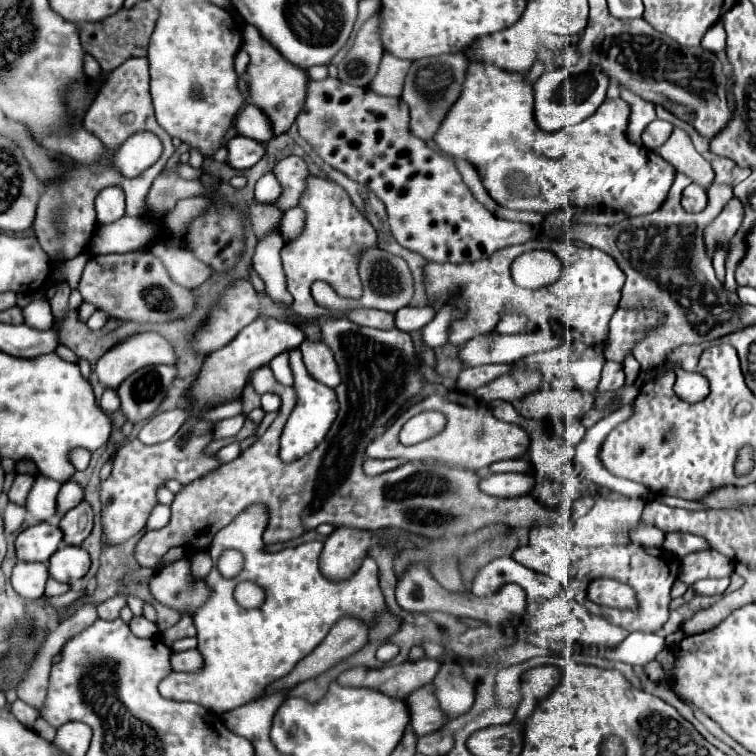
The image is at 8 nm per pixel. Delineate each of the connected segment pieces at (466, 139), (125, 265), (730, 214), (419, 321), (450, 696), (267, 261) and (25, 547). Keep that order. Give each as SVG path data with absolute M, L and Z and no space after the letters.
M471 62L463 92L435 134L435 142L451 158L469 160L477 168L483 186L499 206L541 214L569 206L603 206L629 216L643 216L655 212L665 202L675 180L675 168L651 150L637 148L627 140L627 118L629 106L617 98L605 100L585 122L559 132L543 132L533 120L533 88L525 82L525 74L505 74L495 66Z
M141 252L91 256L83 270L79 292L83 302L93 304L97 310L103 310L119 320L165 322L189 314L193 308L191 292L169 278L159 258Z
M731 198L723 208L723 212L705 230L705 244L709 254L713 254L715 240L721 240L723 244L729 242L733 232L739 228L741 218L743 218L743 202L737 198Z
M405 306L395 312L395 324L399 330L415 332L415 330L421 330L423 326L427 326L435 318L435 314L437 314L437 310L431 306L421 306L421 308Z
M443 664L439 674L435 676L433 684L437 690L439 704L449 718L457 718L457 716L465 714L475 702L473 684L469 684L465 680L465 676L457 664Z
M271 230L263 238L259 238L255 256L253 256L253 268L265 282L265 290L269 290L267 294L271 298L275 298L277 302L283 302L289 306L291 296L285 288L285 274L283 274L281 258L279 258L283 244L285 244L285 240L279 230Z
M49 522L29 526L15 540L17 560L47 562L51 554L61 546L61 540L63 540L63 534L59 526L53 526Z

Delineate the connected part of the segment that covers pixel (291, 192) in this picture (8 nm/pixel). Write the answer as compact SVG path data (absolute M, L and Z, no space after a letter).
M289 156L289 158L283 158L281 162L277 162L273 173L283 186L283 192L281 192L281 198L277 198L277 202L273 202L271 206L285 212L299 204L299 196L305 190L305 178L309 176L309 170L307 170L307 164L303 158Z

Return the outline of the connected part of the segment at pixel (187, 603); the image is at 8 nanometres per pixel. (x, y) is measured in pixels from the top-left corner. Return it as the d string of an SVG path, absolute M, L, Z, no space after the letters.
M177 560L165 568L159 568L151 580L151 592L155 600L179 610L179 612L195 612L207 594L205 582L191 584L189 560Z

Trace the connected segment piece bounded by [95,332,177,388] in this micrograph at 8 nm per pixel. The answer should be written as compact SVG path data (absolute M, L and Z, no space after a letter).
M139 332L103 354L95 372L105 388L117 388L129 374L151 364L175 364L175 348L157 332Z

